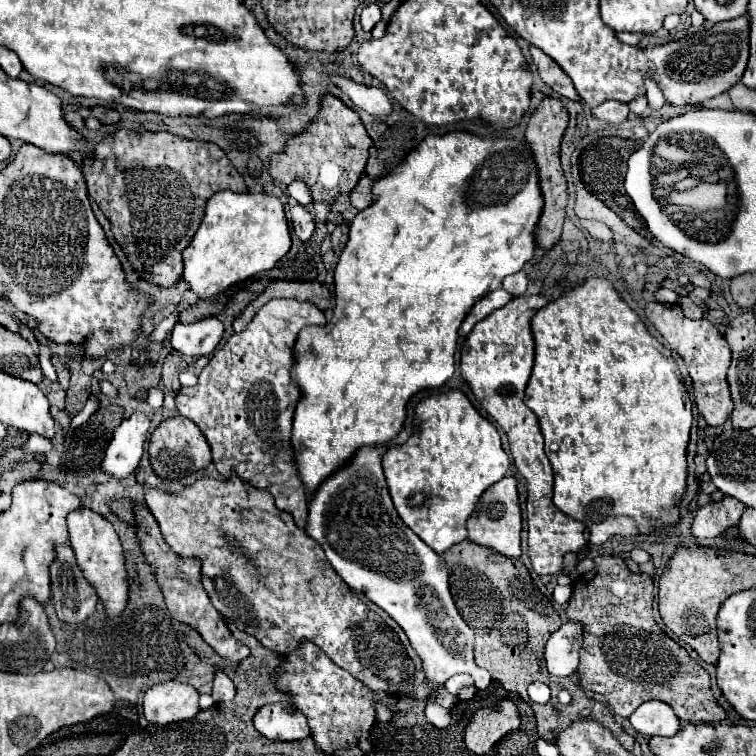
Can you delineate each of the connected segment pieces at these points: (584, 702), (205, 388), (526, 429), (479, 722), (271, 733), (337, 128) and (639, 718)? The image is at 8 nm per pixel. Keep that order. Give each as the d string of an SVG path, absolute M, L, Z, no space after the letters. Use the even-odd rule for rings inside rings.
M462 540L460 544L452 546L450 552L446 550L442 560L446 560L450 570L450 592L454 596L456 608L464 622L474 630L476 664L486 668L490 676L504 684L508 692L516 692L532 706L538 734L544 740L554 742L558 734L568 728L568 724L576 722L582 708L598 710L600 704L590 700L580 686L576 686L572 680L556 680L556 676L548 674L544 668L544 644L548 642L548 636L562 626L562 620L554 612L552 602L534 586L530 572L520 558L508 558L492 548ZM534 680L548 684L552 690L552 702L546 706L530 702L526 694L528 684ZM560 688L568 688L572 694L572 702L568 706L560 706L556 702Z
M274 298L270 300L252 324L242 332L230 336L230 340L216 350L216 354L210 358L210 362L204 366L204 370L198 376L198 384L192 388L182 388L176 396L176 408L184 418L190 418L206 436L210 448L212 448L212 462L216 470L230 478L230 470L234 470L240 480L244 480L250 486L268 490L276 506L280 510L292 512L298 526L304 526L306 514L308 514L308 494L304 490L304 484L296 470L296 458L290 444L292 434L292 416L294 408L300 400L300 388L290 378L290 368L294 364L294 342L298 338L298 332L304 326L324 326L326 318L322 310L318 310L312 302L300 302L294 298Z
M534 294L534 296L518 296L512 298L508 306L496 310L492 316L488 316L486 320L478 322L474 326L474 330L470 332L470 336L466 338L464 346L462 346L462 360L460 360L460 368L462 368L462 376L464 380L470 384L476 400L480 402L480 406L506 430L508 440L510 440L510 450L514 456L514 464L518 468L518 472L526 478L528 482L528 556L532 560L532 566L538 574L556 574L558 572L558 564L564 560L564 556L568 552L578 554L584 544L584 524L576 522L574 518L568 518L566 514L562 514L554 504L552 504L552 484L554 484L554 470L544 454L544 438L542 432L538 428L538 418L536 414L524 404L524 388L528 384L532 366L534 366L534 336L532 336L532 316L544 308L548 304L546 296Z
M504 700L498 708L482 708L474 714L466 728L466 748L474 754L488 754L500 738L504 738L518 726L520 716L512 700Z
M286 702L266 704L254 714L256 730L268 740L302 740L310 736L306 716Z
M326 94L322 112L312 122L312 126L304 134L290 138L284 152L270 158L270 176L284 184L302 180L310 188L314 202L334 202L340 194L350 194L350 190L360 180L370 146L372 138L368 136L358 114L342 104L336 96Z
M648 700L642 702L630 716L628 716L632 728L648 738L652 736L672 736L676 730L680 730L680 720L674 714L674 710L660 700Z

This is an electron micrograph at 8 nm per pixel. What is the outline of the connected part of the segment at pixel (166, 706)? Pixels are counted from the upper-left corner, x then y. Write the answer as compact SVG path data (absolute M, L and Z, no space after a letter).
M162 682L152 686L144 696L144 716L148 722L170 724L188 720L198 714L198 692L184 682Z

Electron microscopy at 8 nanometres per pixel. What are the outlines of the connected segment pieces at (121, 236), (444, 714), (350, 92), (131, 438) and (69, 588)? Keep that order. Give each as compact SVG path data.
M116 130L96 144L92 158L84 160L84 178L88 192L110 220L116 242L128 252L134 270L138 270L148 282L156 282L166 288L182 278L182 252L192 242L192 236L204 218L208 198L222 190L248 192L244 178L216 144L186 140L170 132Z
M426 704L424 706L424 714L426 714L426 718L428 718L428 722L430 724L434 724L434 726L448 726L450 722L448 722L448 710L446 708L442 708L442 706L438 706L438 704Z
M330 76L330 82L334 86L338 86L346 96L350 96L350 100L358 108L366 110L374 118L382 118L382 116L390 114L390 110L392 110L390 98L384 92L380 92L378 88L356 84L354 80L350 80L346 76Z
M134 412L130 418L126 418L114 430L100 470L118 480L130 476L138 468L138 462L142 458L144 442L148 438L148 426L150 420L146 414Z
M68 544L56 548L58 558L50 566L52 574L52 600L60 620L68 624L80 624L92 616L98 596L94 588L84 580L74 550Z

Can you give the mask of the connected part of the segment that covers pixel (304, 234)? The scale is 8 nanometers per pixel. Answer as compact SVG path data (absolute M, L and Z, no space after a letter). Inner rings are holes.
M300 204L290 208L290 216L292 216L292 226L294 226L296 236L302 242L308 242L312 238L312 234L314 234L314 216Z

